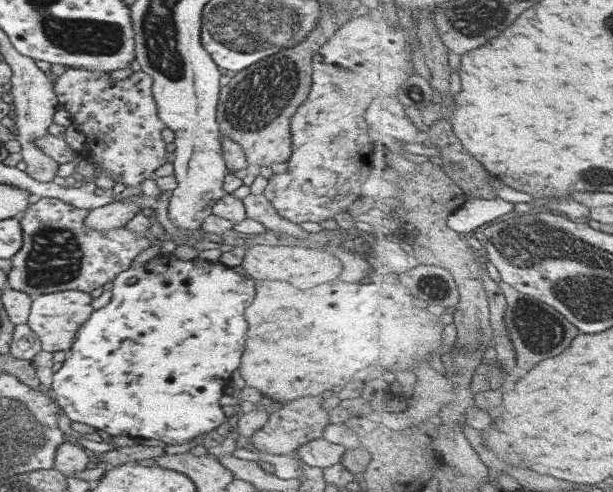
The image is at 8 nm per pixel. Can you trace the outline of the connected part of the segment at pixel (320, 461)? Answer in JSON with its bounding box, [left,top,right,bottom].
[294,437,345,468]

